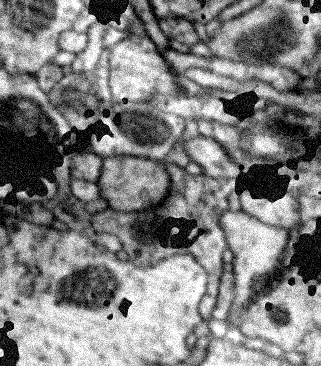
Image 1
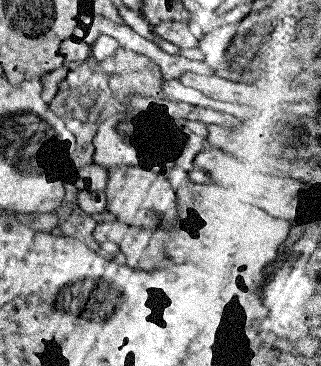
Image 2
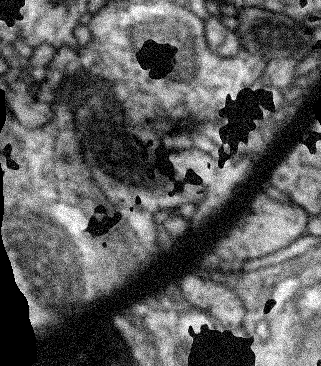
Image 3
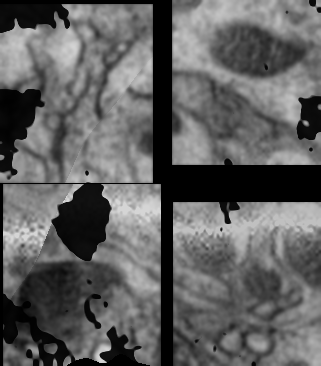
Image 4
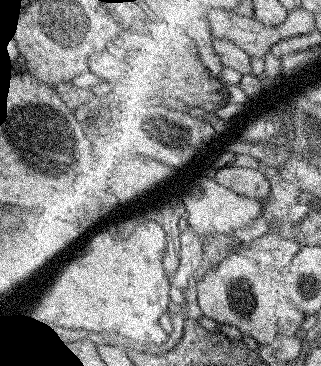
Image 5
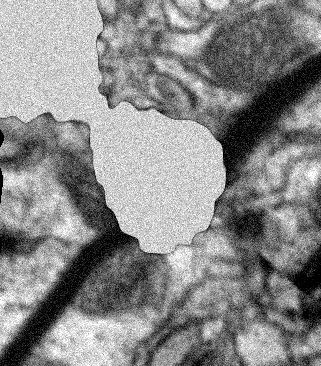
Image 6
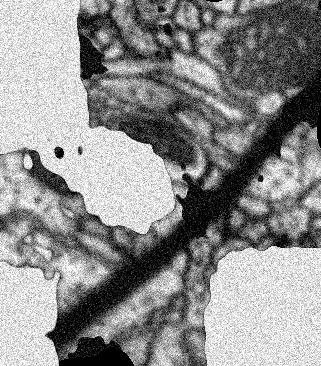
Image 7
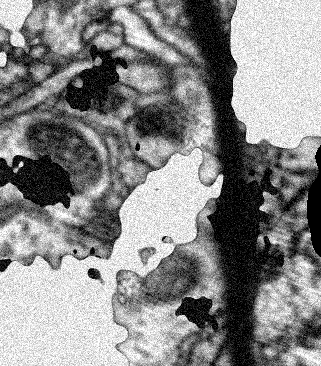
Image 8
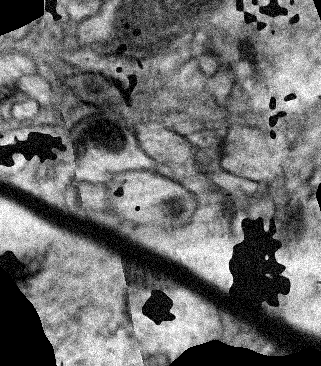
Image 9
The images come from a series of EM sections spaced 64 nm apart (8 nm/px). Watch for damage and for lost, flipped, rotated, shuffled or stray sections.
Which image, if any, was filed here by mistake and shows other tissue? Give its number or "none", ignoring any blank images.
3

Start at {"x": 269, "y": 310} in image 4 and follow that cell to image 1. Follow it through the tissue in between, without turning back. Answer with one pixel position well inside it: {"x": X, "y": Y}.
{"x": 86, "y": 61}

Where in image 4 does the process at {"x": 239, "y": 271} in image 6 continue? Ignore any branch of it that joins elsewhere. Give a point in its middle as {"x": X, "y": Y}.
{"x": 77, "y": 86}

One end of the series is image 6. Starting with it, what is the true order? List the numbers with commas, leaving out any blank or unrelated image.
6, 9, 8, 7, 4, 2, 1, 5

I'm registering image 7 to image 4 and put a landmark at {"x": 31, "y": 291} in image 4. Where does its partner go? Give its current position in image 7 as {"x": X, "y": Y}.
{"x": 313, "y": 56}

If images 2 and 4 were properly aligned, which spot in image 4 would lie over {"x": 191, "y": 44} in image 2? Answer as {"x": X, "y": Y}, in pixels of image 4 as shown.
{"x": 134, "y": 310}

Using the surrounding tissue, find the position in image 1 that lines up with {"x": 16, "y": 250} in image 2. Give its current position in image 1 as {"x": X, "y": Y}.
{"x": 17, "y": 240}

